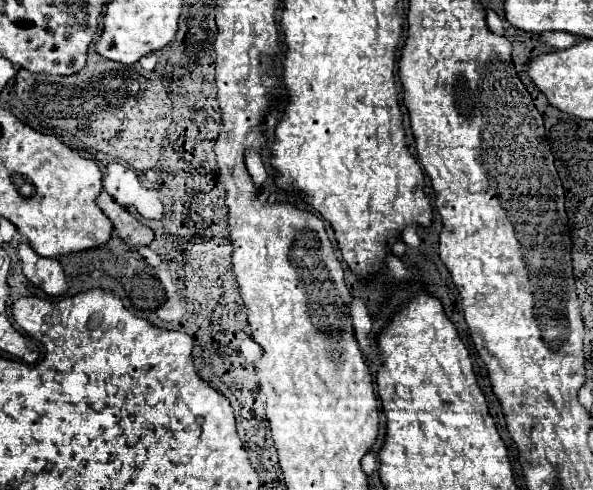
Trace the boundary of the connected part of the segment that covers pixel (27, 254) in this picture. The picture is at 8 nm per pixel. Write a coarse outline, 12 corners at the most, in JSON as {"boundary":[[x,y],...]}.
{"boundary":[[18,246],[24,276],[48,296],[62,296],[66,276],[56,258]]}

